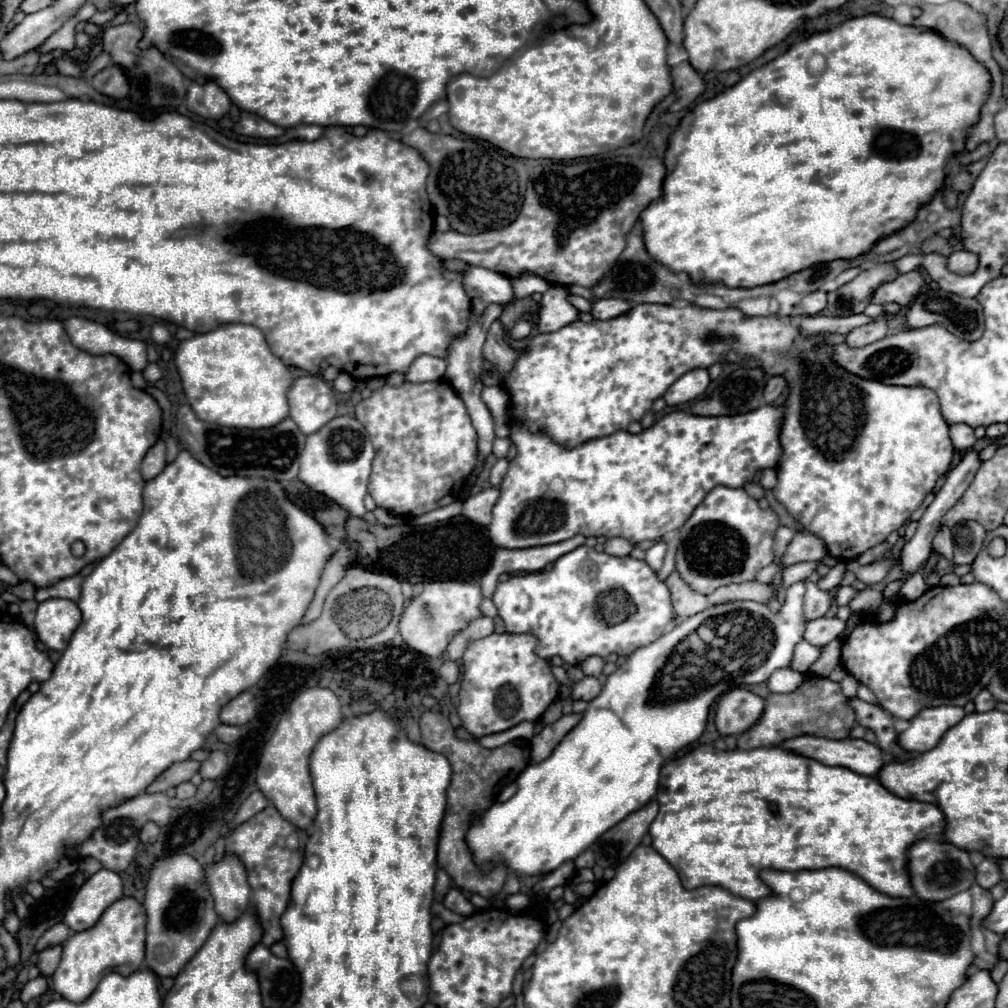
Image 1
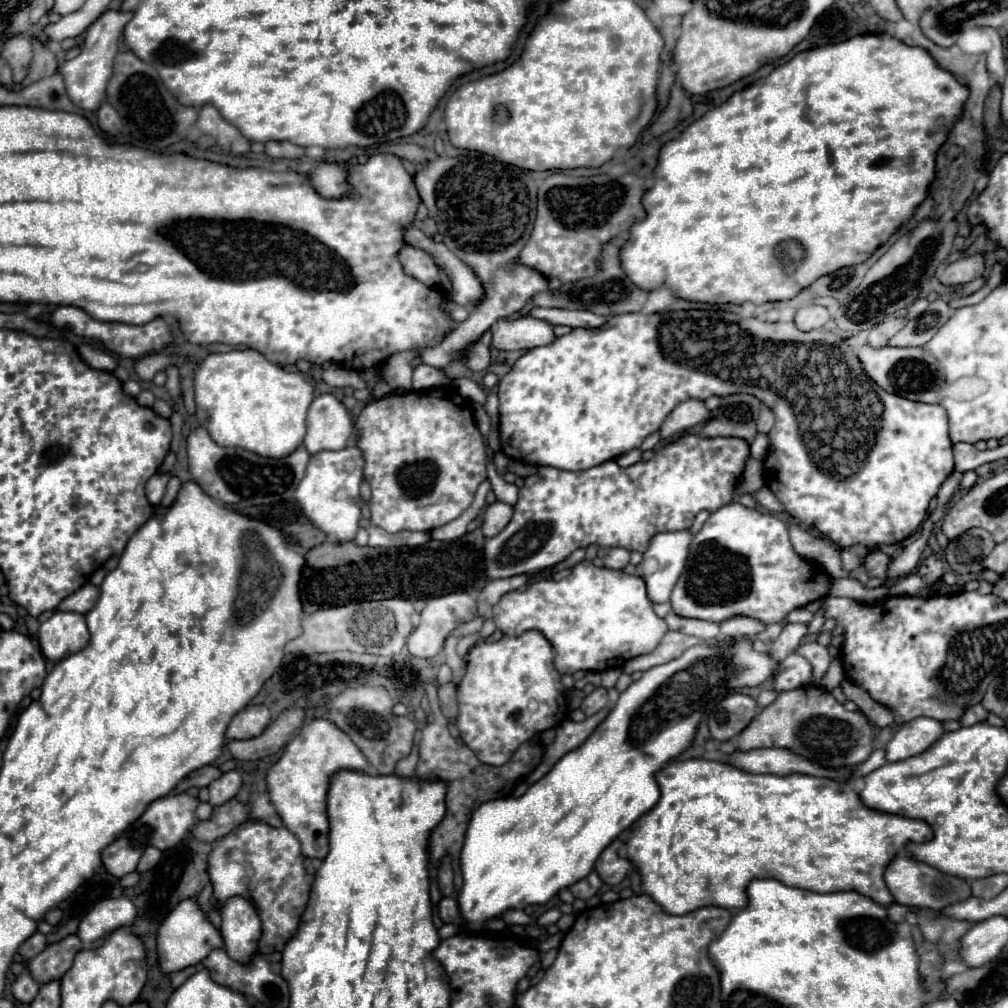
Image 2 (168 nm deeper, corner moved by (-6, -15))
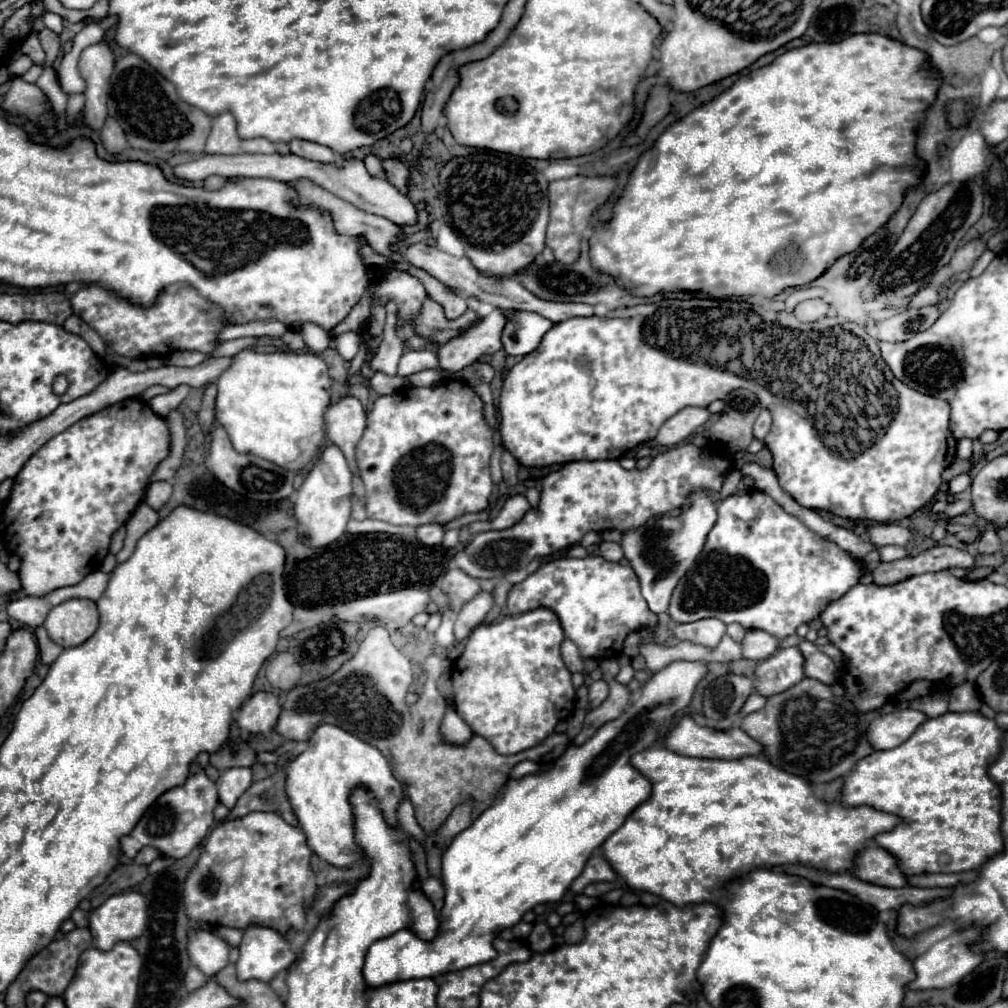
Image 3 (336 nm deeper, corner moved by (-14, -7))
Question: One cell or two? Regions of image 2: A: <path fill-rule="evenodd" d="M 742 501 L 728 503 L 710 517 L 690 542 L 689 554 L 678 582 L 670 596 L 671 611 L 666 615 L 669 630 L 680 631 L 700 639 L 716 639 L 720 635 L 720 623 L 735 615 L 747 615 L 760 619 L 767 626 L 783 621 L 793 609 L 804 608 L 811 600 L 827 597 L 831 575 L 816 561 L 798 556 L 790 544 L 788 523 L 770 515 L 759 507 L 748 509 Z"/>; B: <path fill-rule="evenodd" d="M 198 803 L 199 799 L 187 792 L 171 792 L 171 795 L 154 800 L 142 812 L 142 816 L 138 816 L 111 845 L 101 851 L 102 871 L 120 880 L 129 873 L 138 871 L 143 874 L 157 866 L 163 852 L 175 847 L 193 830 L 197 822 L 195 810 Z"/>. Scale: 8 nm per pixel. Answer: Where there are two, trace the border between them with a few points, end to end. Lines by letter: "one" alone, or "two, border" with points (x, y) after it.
A: two, border (671, 611), (682, 616), (702, 618), (719, 623)
B: two, border (162, 852), (154, 845), (148, 846), (137, 862), (137, 870)

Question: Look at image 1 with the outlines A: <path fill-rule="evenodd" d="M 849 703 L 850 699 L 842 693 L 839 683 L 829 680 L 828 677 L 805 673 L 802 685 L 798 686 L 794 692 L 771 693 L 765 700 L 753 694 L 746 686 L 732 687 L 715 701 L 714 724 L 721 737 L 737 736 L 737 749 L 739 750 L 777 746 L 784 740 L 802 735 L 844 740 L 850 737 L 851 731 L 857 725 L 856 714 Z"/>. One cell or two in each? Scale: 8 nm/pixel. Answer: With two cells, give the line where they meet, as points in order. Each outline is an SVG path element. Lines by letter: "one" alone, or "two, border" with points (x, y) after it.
A: two, border (765, 700), (757, 720), (737, 737)

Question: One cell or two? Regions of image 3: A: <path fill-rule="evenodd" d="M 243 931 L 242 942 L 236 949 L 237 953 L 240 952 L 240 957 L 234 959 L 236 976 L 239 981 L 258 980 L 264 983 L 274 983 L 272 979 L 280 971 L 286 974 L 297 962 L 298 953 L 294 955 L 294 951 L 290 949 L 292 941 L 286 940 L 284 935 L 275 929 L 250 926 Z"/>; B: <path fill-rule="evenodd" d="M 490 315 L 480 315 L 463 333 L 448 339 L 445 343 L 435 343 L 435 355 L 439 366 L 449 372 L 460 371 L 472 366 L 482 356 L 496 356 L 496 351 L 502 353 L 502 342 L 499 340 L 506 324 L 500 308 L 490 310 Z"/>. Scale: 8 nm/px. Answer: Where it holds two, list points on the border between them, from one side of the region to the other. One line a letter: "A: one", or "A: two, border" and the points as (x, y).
A: one
B: one

